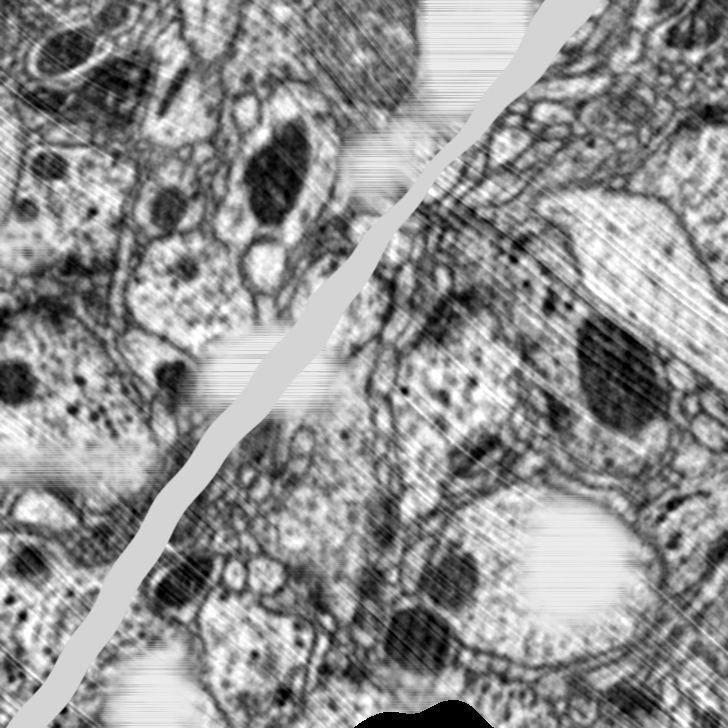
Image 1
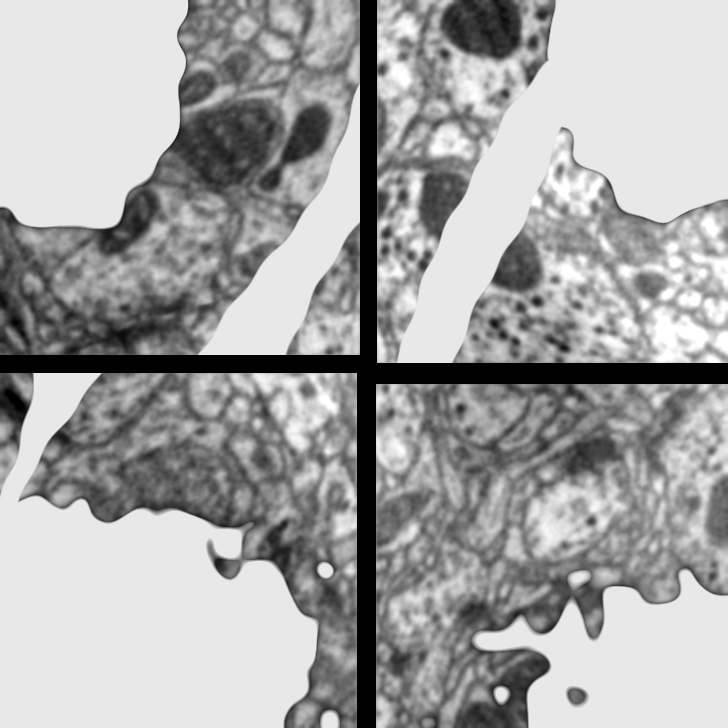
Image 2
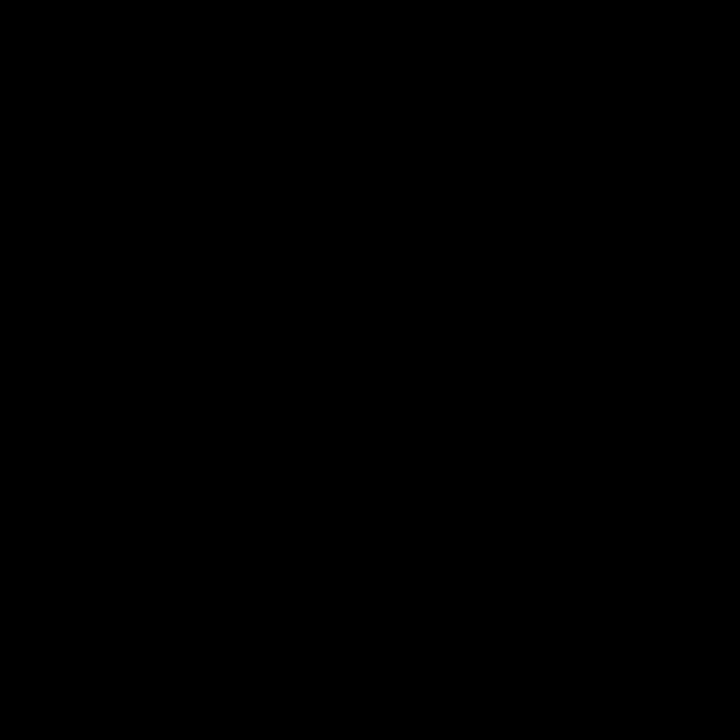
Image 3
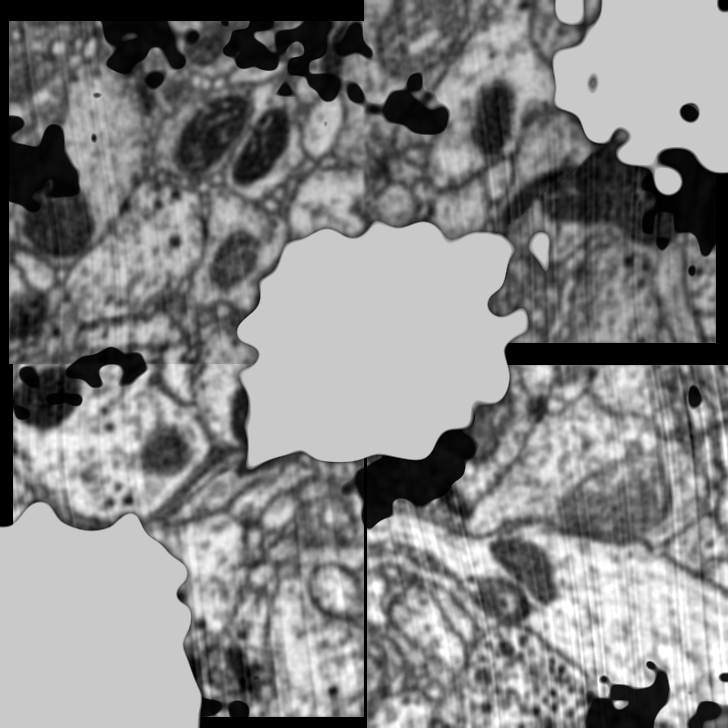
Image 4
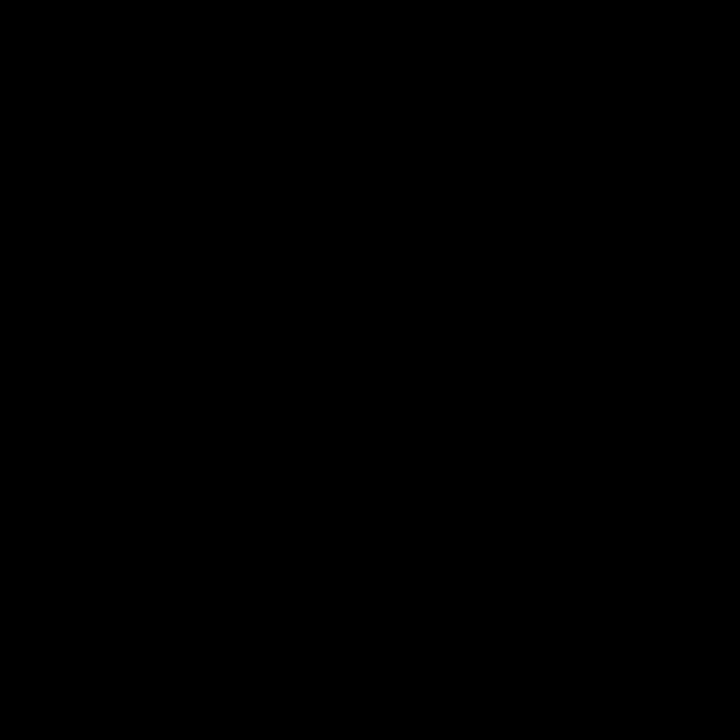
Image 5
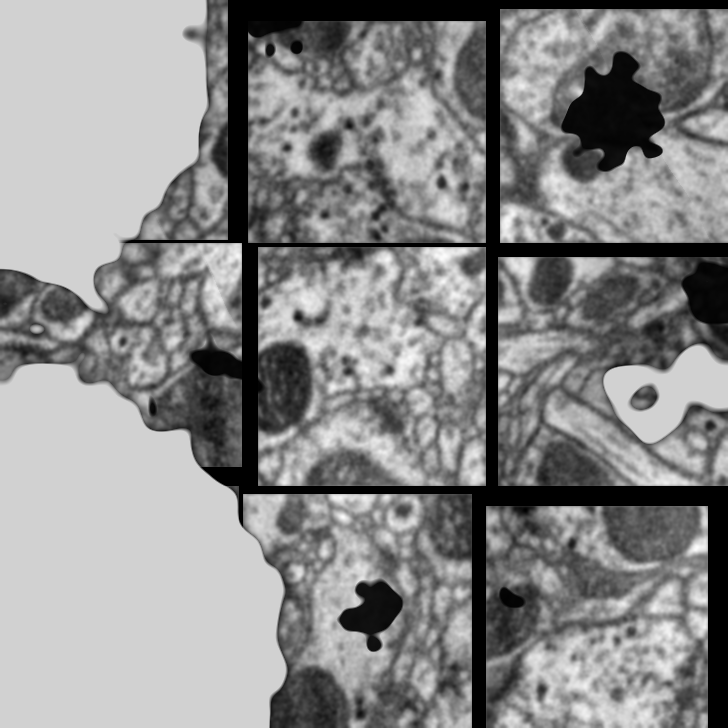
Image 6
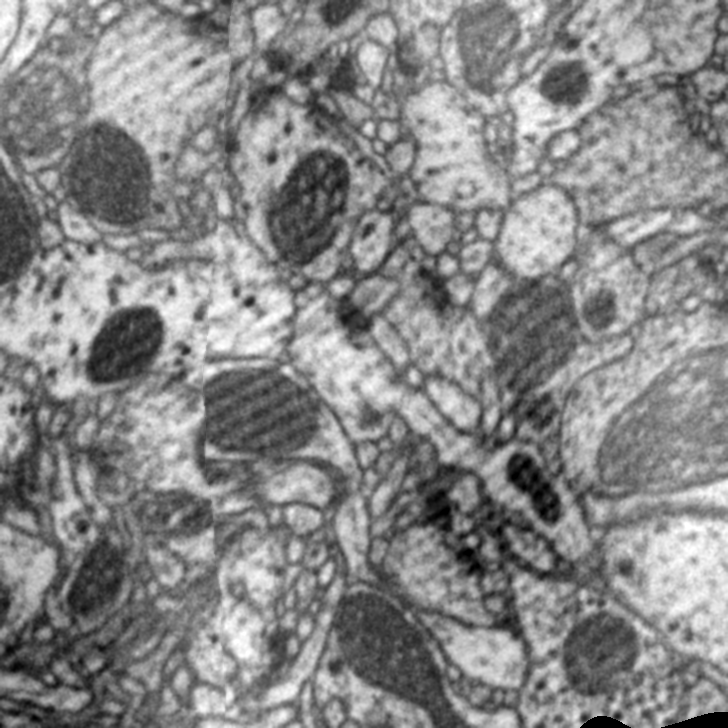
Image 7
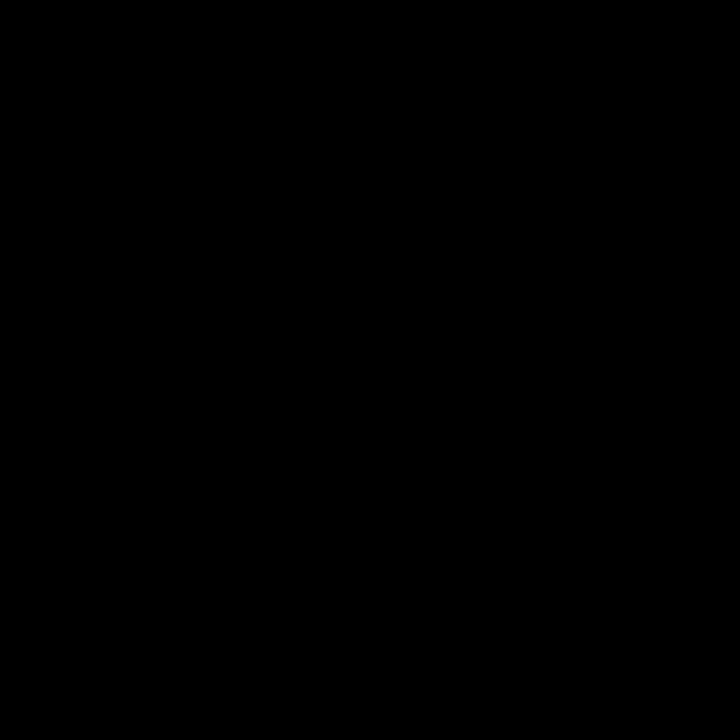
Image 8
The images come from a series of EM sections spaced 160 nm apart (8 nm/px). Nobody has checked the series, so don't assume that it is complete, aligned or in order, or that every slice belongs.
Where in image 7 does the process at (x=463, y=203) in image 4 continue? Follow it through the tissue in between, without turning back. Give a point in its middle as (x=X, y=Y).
(x=537, y=237)

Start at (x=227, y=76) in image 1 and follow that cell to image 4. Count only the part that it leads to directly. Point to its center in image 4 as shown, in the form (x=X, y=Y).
(x=399, y=4)

